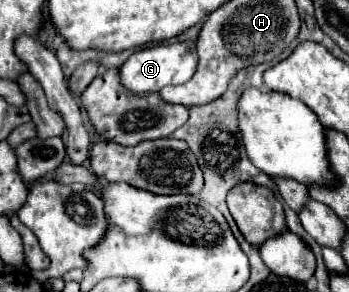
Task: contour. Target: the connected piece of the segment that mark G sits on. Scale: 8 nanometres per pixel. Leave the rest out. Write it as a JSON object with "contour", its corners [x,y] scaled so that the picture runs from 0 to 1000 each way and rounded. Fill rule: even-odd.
{"contour":[[[530,140],[530,147],[461,147],[461,154],[433,154],[415,168],[387,175],[341,236],[341,271],[358,305],[375,318],[410,325],[410,318],[444,318],[461,312],[479,291],[519,291],[547,271],[547,250],[559,250],[559,147]]]}

